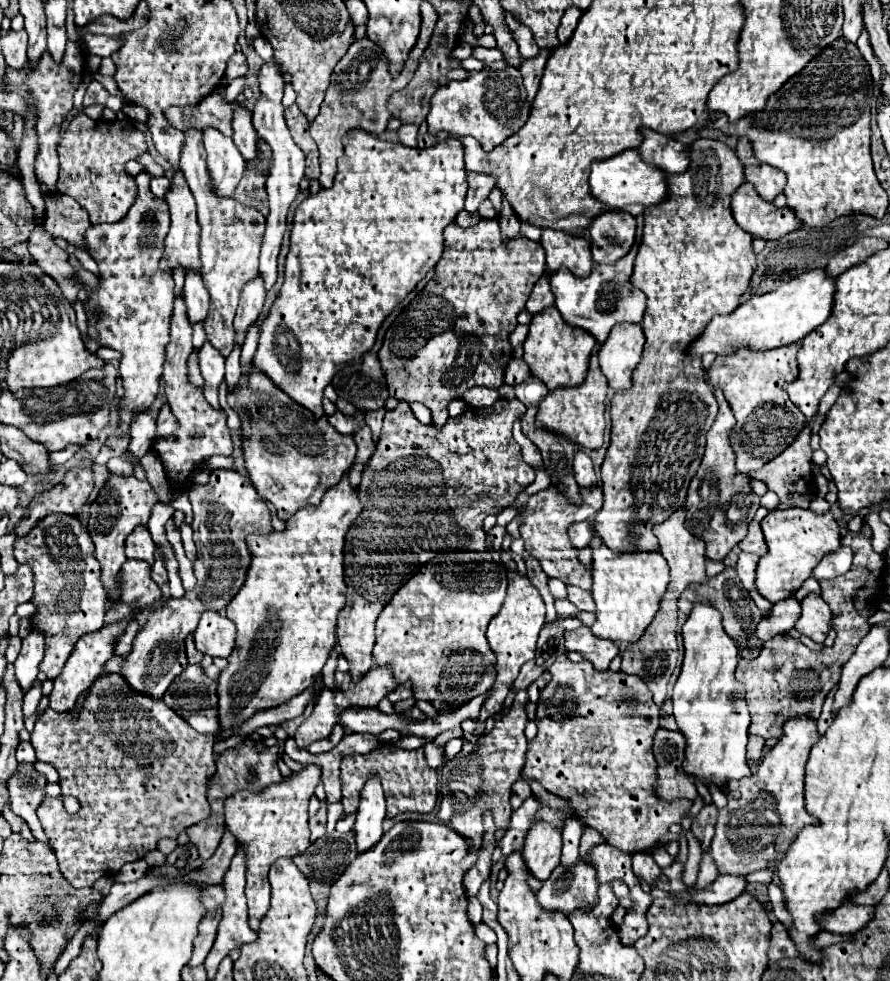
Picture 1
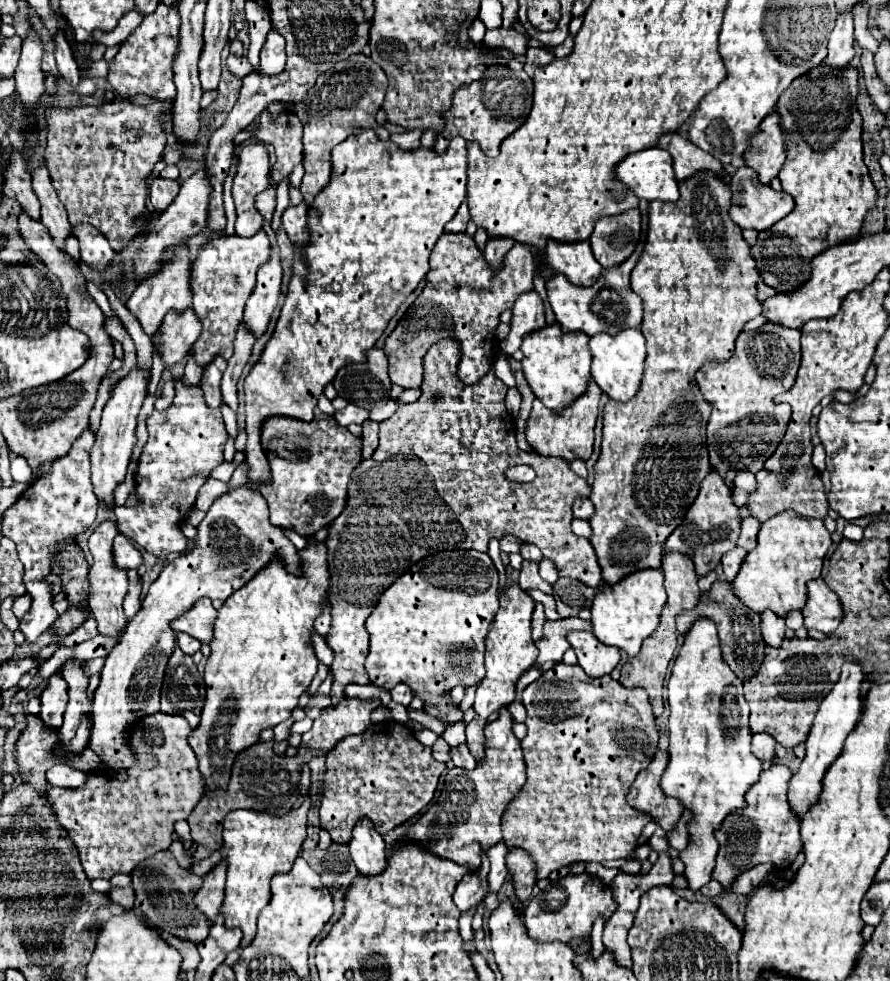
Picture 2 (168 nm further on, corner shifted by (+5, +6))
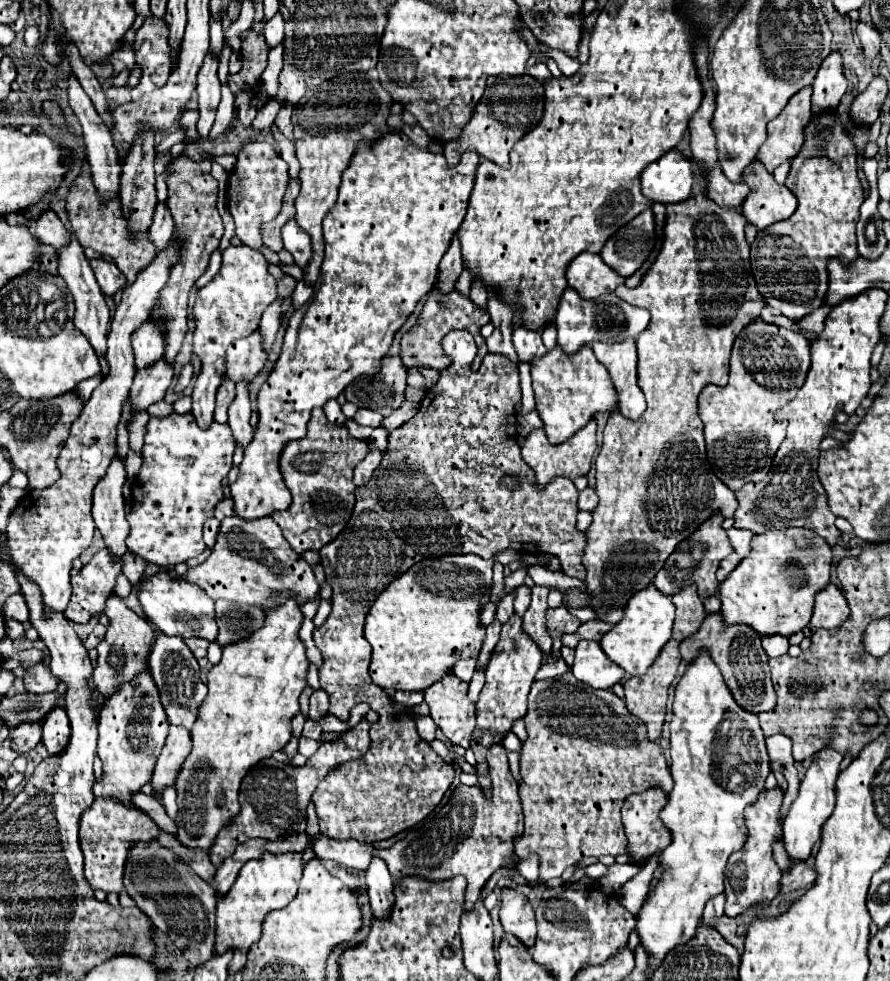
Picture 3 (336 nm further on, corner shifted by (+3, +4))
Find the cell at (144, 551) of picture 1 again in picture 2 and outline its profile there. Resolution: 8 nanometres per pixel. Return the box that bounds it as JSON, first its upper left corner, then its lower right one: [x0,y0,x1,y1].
[113,534,143,570]

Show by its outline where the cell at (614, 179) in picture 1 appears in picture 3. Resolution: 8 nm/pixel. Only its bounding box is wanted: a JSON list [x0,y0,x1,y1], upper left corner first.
[641,150,695,204]

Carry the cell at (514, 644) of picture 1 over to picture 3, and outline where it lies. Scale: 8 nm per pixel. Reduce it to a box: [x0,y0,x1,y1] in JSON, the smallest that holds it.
[471,614,543,790]

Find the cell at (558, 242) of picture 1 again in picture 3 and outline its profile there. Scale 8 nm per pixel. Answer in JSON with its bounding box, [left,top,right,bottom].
[567,252,623,300]

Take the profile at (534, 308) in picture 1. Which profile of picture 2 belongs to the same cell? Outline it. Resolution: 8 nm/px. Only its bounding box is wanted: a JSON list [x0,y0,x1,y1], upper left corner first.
[501,294,545,352]

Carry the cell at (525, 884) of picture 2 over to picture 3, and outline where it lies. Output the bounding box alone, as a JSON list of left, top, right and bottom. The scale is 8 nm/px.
[499,888,537,946]

